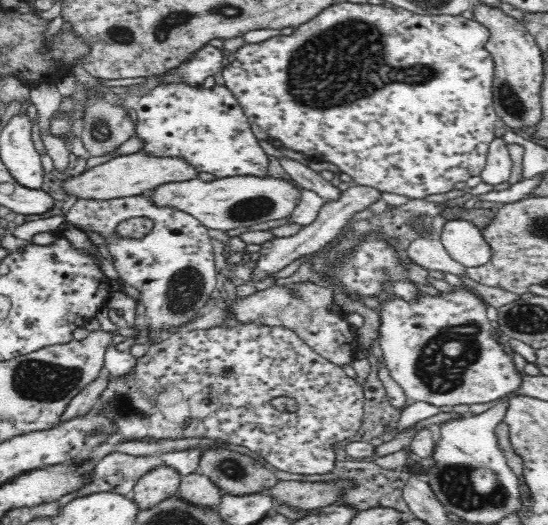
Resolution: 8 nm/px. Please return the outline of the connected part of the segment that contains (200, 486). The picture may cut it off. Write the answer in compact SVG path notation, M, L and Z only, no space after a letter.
M194 472L182 476L176 495L190 504L214 508L223 492L207 476Z

